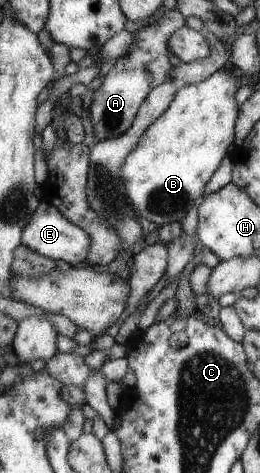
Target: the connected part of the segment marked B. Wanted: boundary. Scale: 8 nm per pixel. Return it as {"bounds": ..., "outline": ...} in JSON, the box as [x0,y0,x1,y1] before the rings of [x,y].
{"bounds":[121,70,236,227],"outline":[[[217,70],[203,81],[194,84],[181,84],[175,92],[169,107],[159,115],[142,136],[138,144],[126,155],[121,167],[121,175],[125,182],[128,200],[135,206],[139,217],[153,221],[158,227],[163,223],[181,222],[195,199],[203,193],[205,183],[209,181],[211,173],[217,169],[219,161],[225,157],[229,143],[233,139],[233,125],[236,124],[235,115],[235,77],[227,71]]]}

